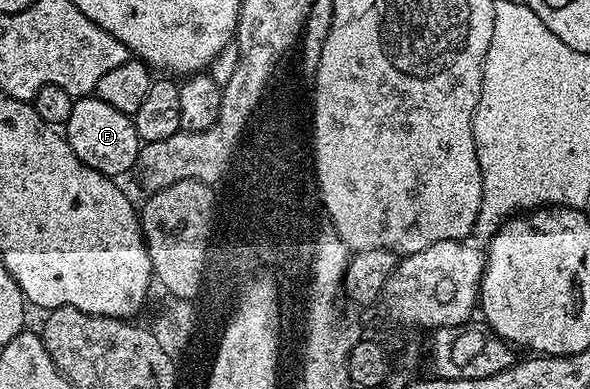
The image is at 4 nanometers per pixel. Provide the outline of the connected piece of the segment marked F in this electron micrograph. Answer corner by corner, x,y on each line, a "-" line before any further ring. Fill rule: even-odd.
80,97
73,102
70,117
63,124
62,134
72,152
83,163
109,177
121,177
127,171
129,174
136,166
136,158
142,146
133,116
118,113
118,109
95,97

